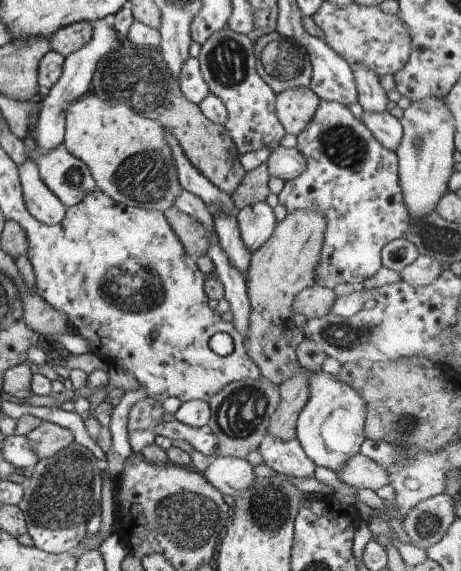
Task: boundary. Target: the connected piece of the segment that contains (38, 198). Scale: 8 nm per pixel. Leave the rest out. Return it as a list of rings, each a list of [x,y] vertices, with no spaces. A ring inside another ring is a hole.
[[[27,160],[18,166],[18,174],[22,185],[22,200],[27,211],[41,223],[50,226],[59,223],[67,207],[41,181],[37,164]]]

